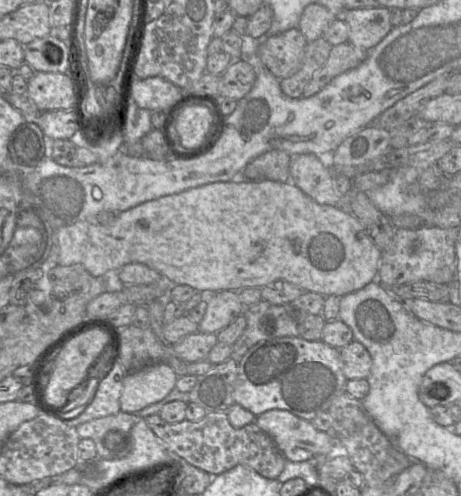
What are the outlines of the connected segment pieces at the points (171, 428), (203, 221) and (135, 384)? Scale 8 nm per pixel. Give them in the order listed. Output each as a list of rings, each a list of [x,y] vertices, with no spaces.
[[[226,411],[207,413],[196,422],[183,420],[170,424],[158,414],[147,416],[144,420],[169,452],[211,476],[222,474],[237,465],[245,465],[265,478],[277,479],[284,469],[286,458],[272,438],[255,422],[242,428],[234,428],[228,420]]]
[[[242,177],[227,182],[214,182],[189,188],[177,194],[163,196],[144,202],[118,214],[109,225],[96,225],[89,221],[80,221],[55,231],[55,243],[58,244],[58,265],[82,265],[93,277],[103,277],[117,272],[129,263],[142,263],[159,272],[172,285],[189,285],[198,291],[240,291],[244,288],[262,288],[278,281],[286,281],[301,287],[306,292],[317,292],[325,297],[339,296],[355,292],[370,282],[377,280],[382,251],[373,242],[365,227],[349,212],[331,205],[319,204],[306,195],[290,180],[278,182],[272,180],[246,180]]]
[[[158,362],[128,373],[123,381],[120,412],[138,412],[161,401],[175,388],[178,378],[167,362]]]

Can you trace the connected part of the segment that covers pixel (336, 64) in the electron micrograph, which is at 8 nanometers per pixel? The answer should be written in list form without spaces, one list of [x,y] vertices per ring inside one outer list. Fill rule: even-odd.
[[[349,42],[332,46],[327,61],[313,74],[302,93],[302,97],[308,98],[317,94],[336,76],[362,64],[367,55],[367,50],[356,47]]]

